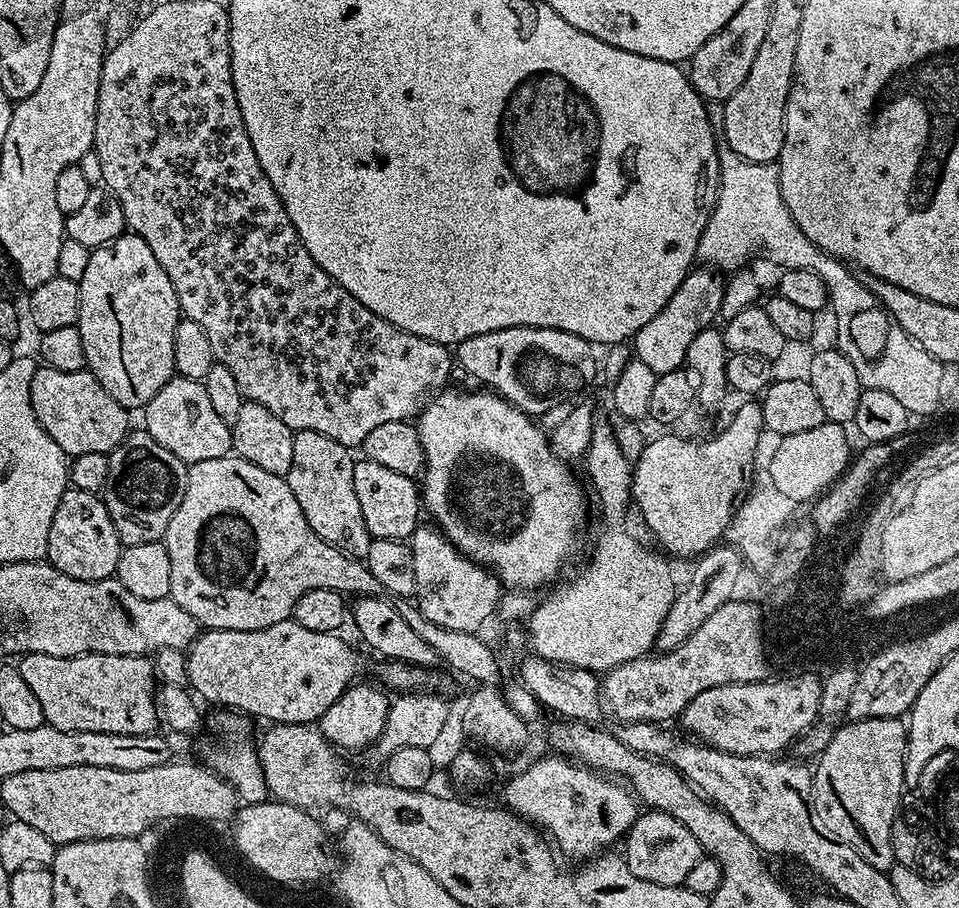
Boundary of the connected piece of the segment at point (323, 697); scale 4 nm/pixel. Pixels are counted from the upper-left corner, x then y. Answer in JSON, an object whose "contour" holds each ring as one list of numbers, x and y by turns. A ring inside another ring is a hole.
{"contour":[[294,618,262,630,204,630,186,652,188,682,191,691,201,701,220,704,216,706,221,709,235,710,250,718,261,716,272,724,315,725,345,690,357,683,359,677,356,675,360,672,360,656,342,637,334,632,306,630,306,626]]}

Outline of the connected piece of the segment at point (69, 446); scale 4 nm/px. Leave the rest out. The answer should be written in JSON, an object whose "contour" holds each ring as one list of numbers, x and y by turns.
{"contour":[[47,366,37,367,34,382,30,382,30,406,34,406,34,414,46,434,50,434,50,438,54,438,70,458,112,452,130,431,129,409,110,398,98,378,87,370,67,372]]}

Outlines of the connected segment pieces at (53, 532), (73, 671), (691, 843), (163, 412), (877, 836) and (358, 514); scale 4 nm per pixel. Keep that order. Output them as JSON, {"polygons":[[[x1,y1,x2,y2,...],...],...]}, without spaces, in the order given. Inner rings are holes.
{"polygons":[[[71,486,65,490,58,510,54,510,54,522,50,522,47,563,75,580,107,580,115,577,121,551,118,530,114,530,103,499,95,492]],[[25,652,19,657,22,679,38,697,45,724,67,732,150,736,162,720,158,711,158,677,146,656,87,652,85,656,54,658]],[[641,811,628,829,623,844,622,855,630,866,630,874,638,874,638,878,658,882,662,886,683,885,686,874,690,874,702,859,698,839,690,834,690,830,670,814,659,811]],[[173,375,172,379,166,382,166,386,162,386,162,390,158,390,158,394,154,394,154,398,150,398,150,402,144,405,142,415,143,427,152,435,154,442,158,442,158,446,166,446,170,454,182,458,187,465,206,462,206,458,222,458,232,452,231,427,222,422,222,418,218,418,218,413,206,394,206,386,199,380]],[[870,718,845,723,845,728,836,728,830,742,819,753,820,760,812,772,811,807,819,827,827,835,841,840,854,854,862,854,874,870,888,872,896,863,894,846,892,845,892,827,897,812,901,811,900,795,904,792,904,759,908,753,908,730,903,719]],[[302,430,294,435,294,462,290,462,286,479,314,534,347,556,364,558,373,538,366,530,366,522,362,522,362,506,358,506,358,494,354,494,355,465,353,453,334,442,334,438,314,430]]]}

